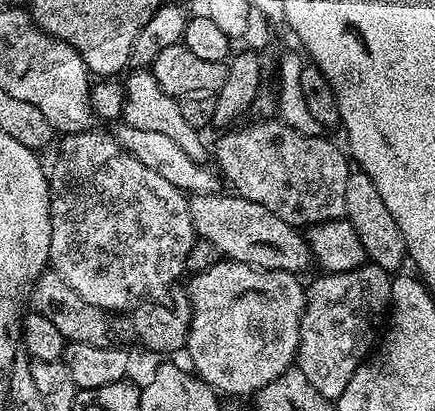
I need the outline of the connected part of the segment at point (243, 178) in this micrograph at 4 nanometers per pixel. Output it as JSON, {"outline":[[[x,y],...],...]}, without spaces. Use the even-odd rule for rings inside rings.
{"outline":[[[273,119],[273,121],[255,121],[252,125],[244,124],[242,127],[232,128],[230,131],[224,132],[223,137],[216,143],[215,149],[213,145],[213,161],[221,172],[221,177],[224,182],[227,181],[232,185],[230,188],[234,190],[236,194],[245,199],[253,199],[253,203],[261,203],[261,207],[267,208],[268,211],[273,211],[273,215],[277,215],[277,219],[285,219],[285,223],[296,227],[310,227],[313,225],[319,225],[323,221],[338,221],[346,218],[347,208],[345,207],[345,183],[349,183],[349,175],[353,172],[352,166],[349,164],[349,157],[342,148],[338,149],[331,141],[326,141],[326,136],[310,137],[309,135],[299,134],[281,121],[280,119]]]}

